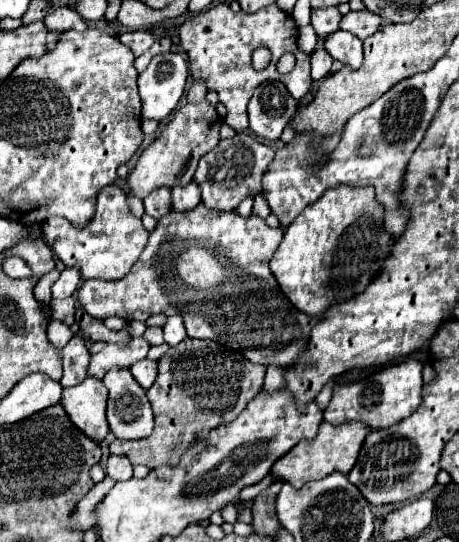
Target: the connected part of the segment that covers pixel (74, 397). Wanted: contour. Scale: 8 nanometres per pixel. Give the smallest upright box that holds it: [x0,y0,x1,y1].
[61,377,109,443]

